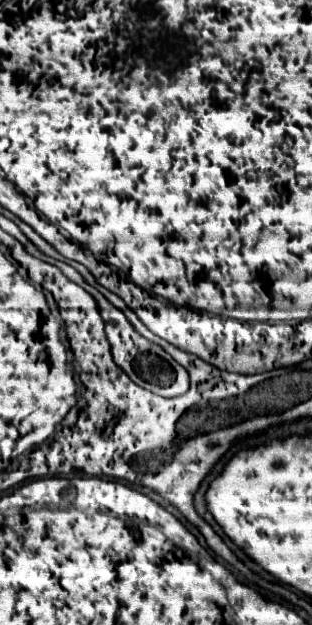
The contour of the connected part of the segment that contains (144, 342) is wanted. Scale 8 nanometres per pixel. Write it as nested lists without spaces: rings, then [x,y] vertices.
[[[61,262],[61,272],[63,272],[69,280],[73,280],[73,282],[79,284],[81,288],[85,288],[85,290],[97,300],[99,310],[101,310],[101,318],[103,318],[103,322],[105,322],[107,338],[109,338],[109,342],[111,342],[113,360],[117,362],[117,366],[121,366],[121,368],[129,374],[129,378],[131,378],[135,384],[139,384],[141,388],[145,388],[145,390],[149,390],[149,392],[153,392],[153,394],[165,396],[165,398],[175,398],[175,396],[181,396],[181,394],[185,394],[185,392],[189,390],[189,374],[187,374],[185,368],[181,368],[181,364],[177,364],[159,344],[153,344],[153,342],[149,342],[147,338],[143,338],[143,336],[131,326],[131,322],[125,318],[125,314],[123,314],[121,310],[117,310],[113,304],[109,304],[109,300],[107,300],[101,292],[97,292],[93,286],[89,286],[75,268],[71,268],[69,264]]]

